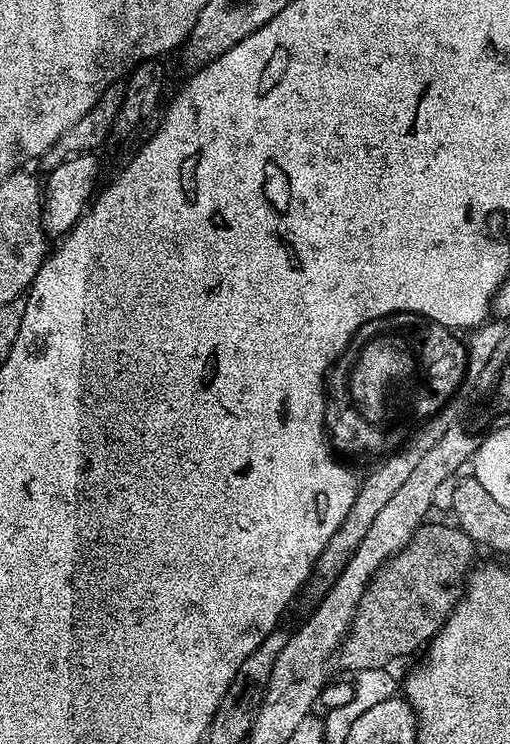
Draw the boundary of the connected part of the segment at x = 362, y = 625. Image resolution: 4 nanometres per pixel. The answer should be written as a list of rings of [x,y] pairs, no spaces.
[[[432,523],[421,524],[408,545],[398,555],[393,556],[366,586],[338,653],[338,664],[340,660],[342,667],[349,668],[349,673],[388,668],[395,660],[418,651],[420,647],[421,651],[448,621],[448,615],[456,609],[456,603],[464,595],[468,573],[474,567],[472,559],[478,552],[478,545],[461,528],[451,523],[450,525]]]

